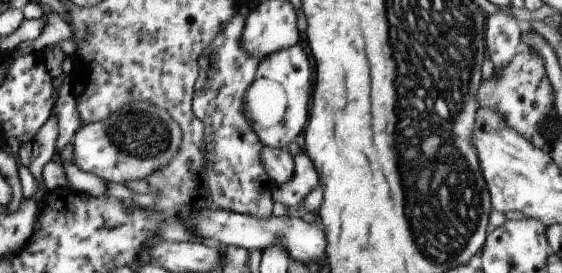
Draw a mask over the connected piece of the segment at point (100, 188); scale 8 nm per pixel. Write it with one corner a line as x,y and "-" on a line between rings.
71,143
64,146
62,156
59,160
62,160
66,182
68,182
69,187
75,192
93,197
106,194
106,184
108,184
108,182
104,182
104,180
100,180
98,176
94,176
90,174
90,172
84,172
84,170
80,170
80,168
74,166
74,162
72,162

